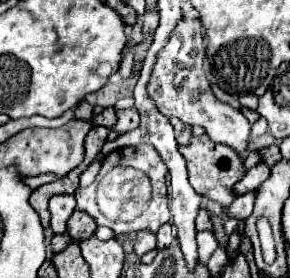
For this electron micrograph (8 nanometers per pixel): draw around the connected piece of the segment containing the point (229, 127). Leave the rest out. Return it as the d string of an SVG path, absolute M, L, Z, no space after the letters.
M181 17L181 23L177 23L177 29L169 33L167 45L159 51L155 59L151 79L147 83L147 93L165 117L177 117L187 125L201 125L215 143L229 145L231 149L241 153L247 149L251 125L239 109L233 109L231 105L219 101L213 95L203 63L205 63L205 45L203 45L201 21Z

